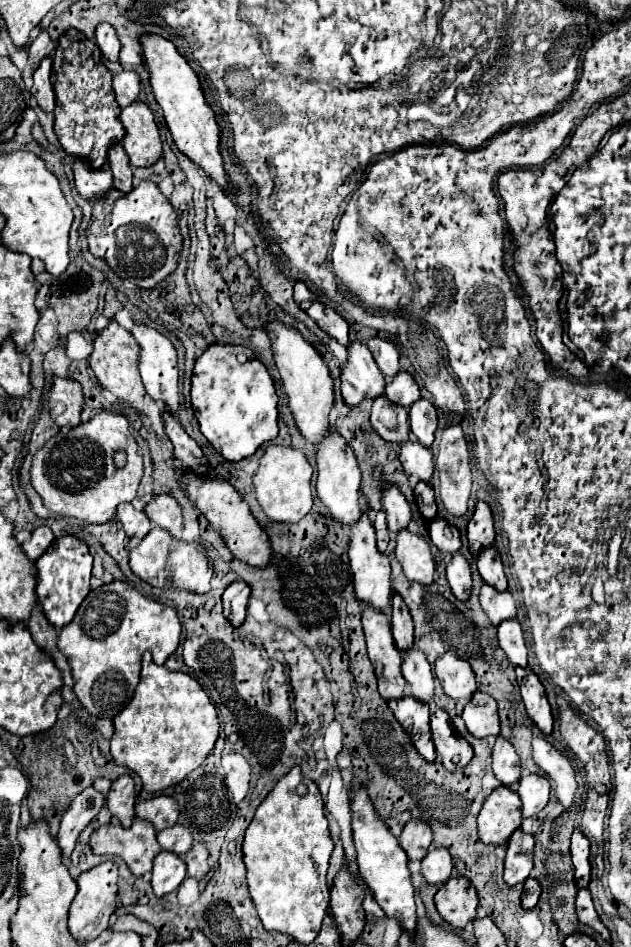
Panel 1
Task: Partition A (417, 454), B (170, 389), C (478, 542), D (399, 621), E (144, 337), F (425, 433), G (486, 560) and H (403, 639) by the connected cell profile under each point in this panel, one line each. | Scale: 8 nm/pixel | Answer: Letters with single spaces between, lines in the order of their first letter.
A
B E
C
D H
F
G

